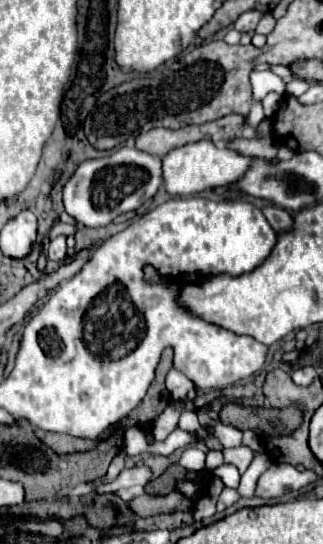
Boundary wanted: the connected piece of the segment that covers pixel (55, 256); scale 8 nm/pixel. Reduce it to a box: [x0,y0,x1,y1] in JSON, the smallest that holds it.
[48,237,66,261]

